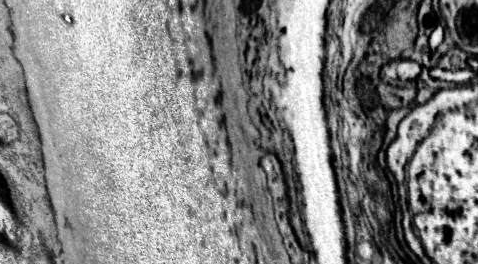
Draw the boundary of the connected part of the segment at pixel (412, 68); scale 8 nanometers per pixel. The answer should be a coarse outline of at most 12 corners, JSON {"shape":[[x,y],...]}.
{"shape":[[410,59],[398,61],[398,79],[412,81],[420,65]]}

